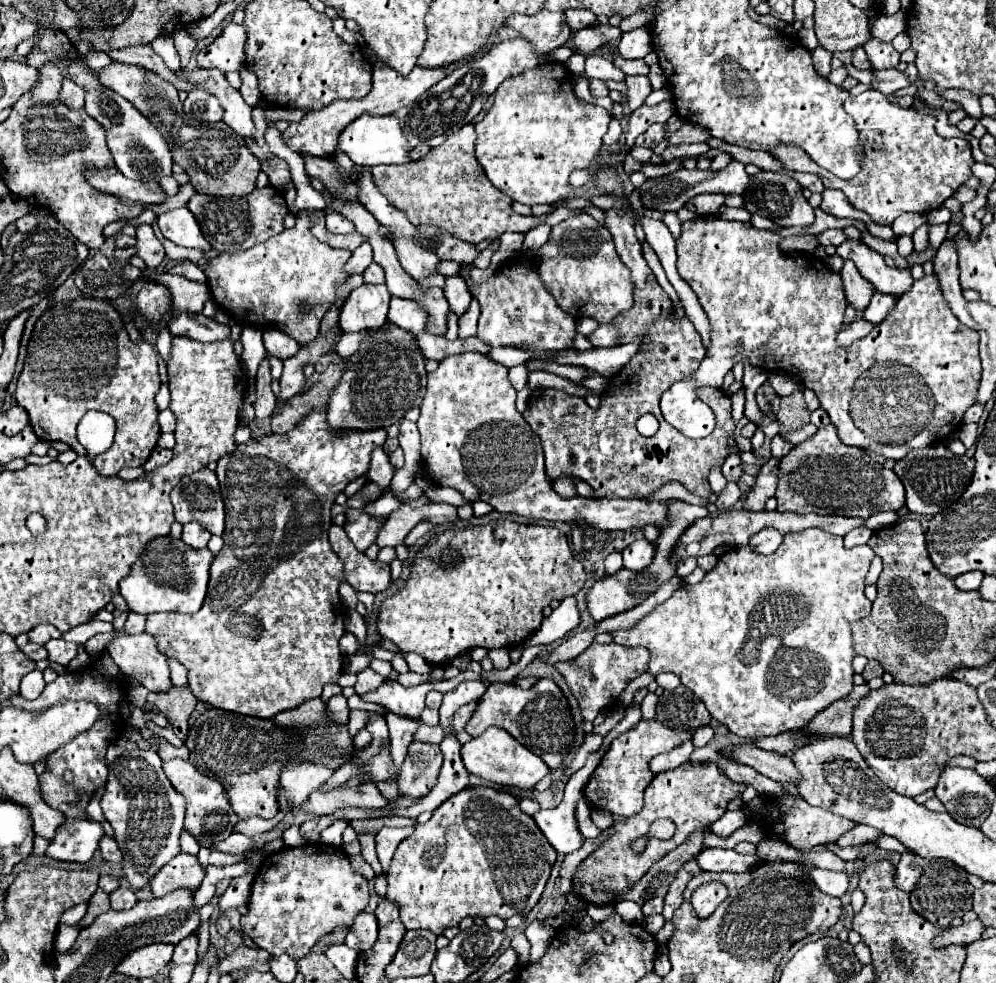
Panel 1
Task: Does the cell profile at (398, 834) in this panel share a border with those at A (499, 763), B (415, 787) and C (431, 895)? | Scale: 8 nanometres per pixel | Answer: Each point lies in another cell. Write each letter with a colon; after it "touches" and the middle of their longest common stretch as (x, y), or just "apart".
A: apart
B: apart
C: touches (398, 845)

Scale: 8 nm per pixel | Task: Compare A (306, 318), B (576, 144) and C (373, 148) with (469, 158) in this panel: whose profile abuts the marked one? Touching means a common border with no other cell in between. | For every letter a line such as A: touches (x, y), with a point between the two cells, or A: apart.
A: apart
B: touches (484, 170)
C: touches (390, 163)

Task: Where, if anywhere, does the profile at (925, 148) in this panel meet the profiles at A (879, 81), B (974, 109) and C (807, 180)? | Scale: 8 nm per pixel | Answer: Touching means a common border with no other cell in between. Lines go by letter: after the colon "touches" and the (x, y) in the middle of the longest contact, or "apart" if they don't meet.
A: touches (879, 91)
B: apart
C: touches (812, 173)

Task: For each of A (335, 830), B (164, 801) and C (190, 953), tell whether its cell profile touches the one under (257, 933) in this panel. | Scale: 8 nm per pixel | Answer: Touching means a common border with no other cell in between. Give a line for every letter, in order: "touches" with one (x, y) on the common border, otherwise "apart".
A: touches (330, 845)
B: apart
C: apart

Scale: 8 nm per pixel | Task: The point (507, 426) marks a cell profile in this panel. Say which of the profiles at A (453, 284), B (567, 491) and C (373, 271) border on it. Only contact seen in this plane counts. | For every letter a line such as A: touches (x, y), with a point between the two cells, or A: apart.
A: apart
B: touches (560, 495)
C: apart

